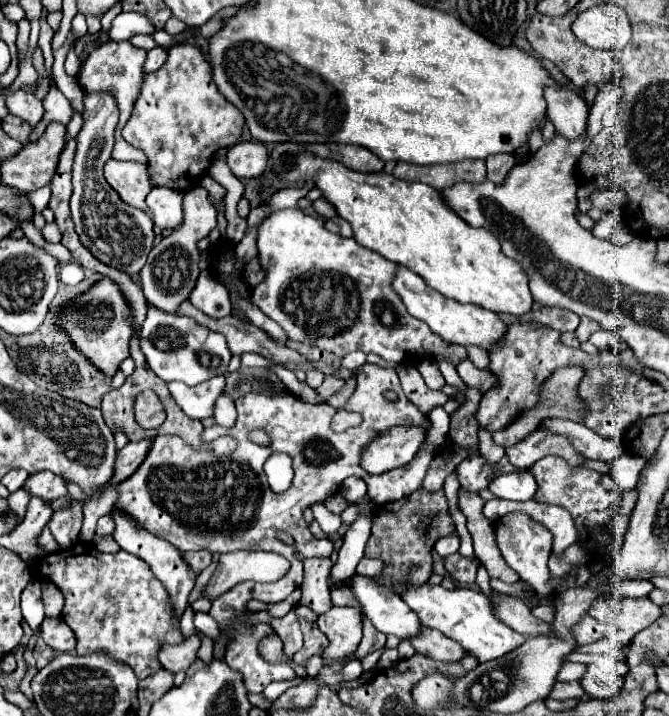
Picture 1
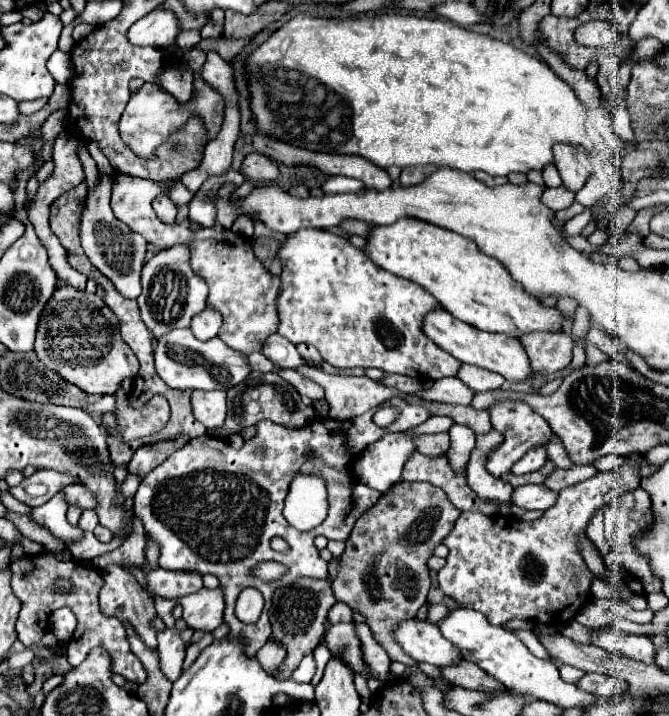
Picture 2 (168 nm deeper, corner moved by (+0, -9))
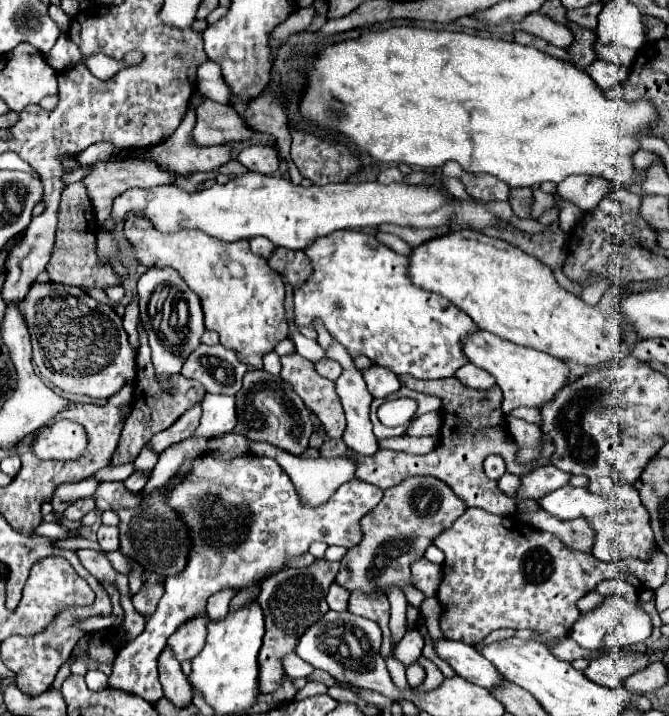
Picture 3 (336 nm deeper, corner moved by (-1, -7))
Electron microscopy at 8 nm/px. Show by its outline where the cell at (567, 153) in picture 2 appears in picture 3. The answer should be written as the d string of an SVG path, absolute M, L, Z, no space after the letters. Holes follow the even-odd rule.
M569 176L557 186L557 194L583 212L595 208L609 192L613 192L611 184L593 176Z

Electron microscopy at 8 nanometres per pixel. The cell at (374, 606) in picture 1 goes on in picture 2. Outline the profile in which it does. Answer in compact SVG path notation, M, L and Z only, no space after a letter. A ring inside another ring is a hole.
M410 618L406 622L400 622L392 634L402 650L416 662L446 666L462 660L462 654L456 650L456 646L452 646L440 634L440 630L426 620Z

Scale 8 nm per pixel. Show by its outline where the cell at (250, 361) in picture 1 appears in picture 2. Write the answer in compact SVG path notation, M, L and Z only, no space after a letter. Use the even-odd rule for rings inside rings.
M298 366L296 370L298 374L318 382L324 388L326 400L330 404L328 416L334 420L360 416L400 394L396 388L386 388L380 382L370 380L368 376L332 376L316 366Z

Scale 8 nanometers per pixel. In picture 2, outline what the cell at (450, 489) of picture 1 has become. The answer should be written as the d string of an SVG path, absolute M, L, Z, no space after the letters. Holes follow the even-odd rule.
M452 424L448 430L450 436L450 448L446 450L446 458L454 472L464 472L466 462L470 460L470 450L474 450L474 432L468 426Z

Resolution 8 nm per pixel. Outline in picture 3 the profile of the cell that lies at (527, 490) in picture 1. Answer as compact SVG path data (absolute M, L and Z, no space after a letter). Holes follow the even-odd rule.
M563 486L557 488L551 494L545 494L541 500L537 500L543 510L549 514L561 518L561 520L573 520L573 518L585 518L589 520L595 514L611 512L613 502L609 498L603 498L599 494L589 492L587 488L571 488Z

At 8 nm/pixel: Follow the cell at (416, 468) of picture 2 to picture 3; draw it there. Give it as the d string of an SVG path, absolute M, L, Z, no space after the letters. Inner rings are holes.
M399 376L399 380L401 380L401 386L407 386L415 392L421 392L421 394L439 396L443 400L443 406L441 406L443 426L439 432L439 444L433 452L423 454L423 456L413 456L413 454L395 452L395 450L379 450L375 456L363 456L363 454L357 454L351 448L347 448L347 444L339 438L339 440L325 440L325 444L319 448L321 456L325 456L325 458L339 458L339 456L351 458L357 464L355 478L369 482L381 490L387 490L413 474L415 476L435 476L435 478L443 480L469 506L477 506L477 508L483 508L483 510L487 510L491 514L499 514L499 516L513 514L517 508L515 500L511 500L509 496L499 492L497 484L493 484L493 480L489 480L485 476L483 460L489 454L499 454L506 462L506 467L512 467L512 473L521 477L529 470L532 471L543 464L549 464L549 458L555 452L555 446L549 440L541 438L543 448L541 448L539 460L533 460L530 464L516 462L517 448L515 448L513 438L509 436L507 420L501 410L503 394L501 394L499 386L493 386L489 390L473 390L473 388L463 386L457 378L419 380L413 376Z

